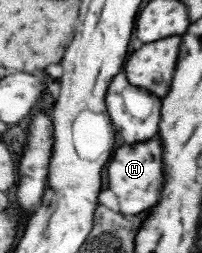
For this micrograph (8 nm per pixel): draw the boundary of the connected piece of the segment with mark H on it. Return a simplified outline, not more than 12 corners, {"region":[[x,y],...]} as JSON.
{"region":[[161,142],[123,143],[107,161],[122,216],[160,199]]}

